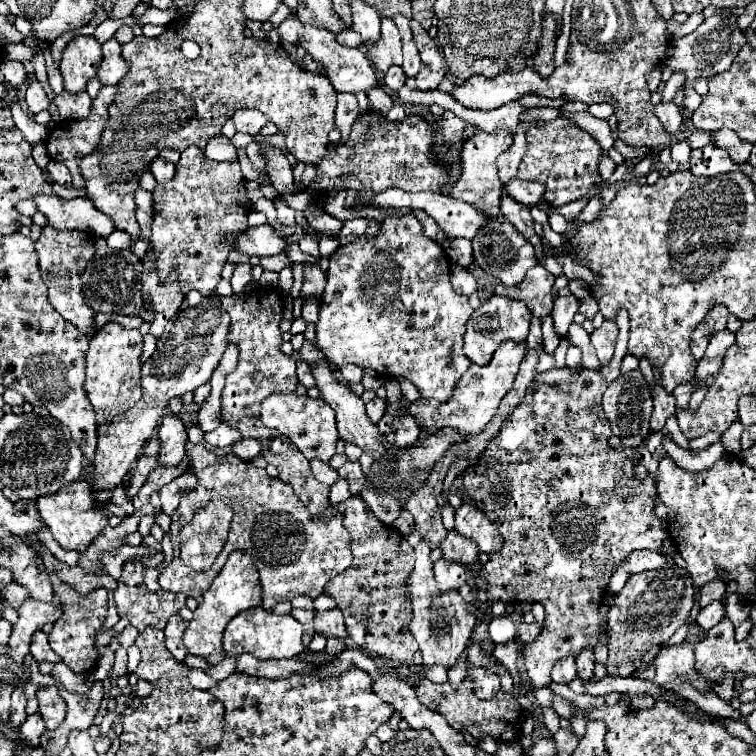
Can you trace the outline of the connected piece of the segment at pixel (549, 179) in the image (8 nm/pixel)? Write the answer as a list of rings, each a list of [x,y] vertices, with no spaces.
[[[557,117],[554,121],[545,122],[542,127],[531,127],[526,133],[526,139],[528,151],[518,167],[518,178],[538,181],[544,185],[546,191],[542,199],[548,205],[560,207],[580,199],[594,185],[598,163],[602,159],[602,147],[588,131],[570,123],[566,117]]]

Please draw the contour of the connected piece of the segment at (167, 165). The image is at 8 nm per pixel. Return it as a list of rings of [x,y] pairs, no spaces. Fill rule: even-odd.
[[[158,157],[158,159],[154,159],[154,161],[152,161],[150,169],[152,169],[154,179],[156,179],[158,183],[168,183],[168,181],[174,177],[176,165],[174,165],[174,163],[170,163],[170,161],[166,161],[166,159],[160,159],[160,157]]]

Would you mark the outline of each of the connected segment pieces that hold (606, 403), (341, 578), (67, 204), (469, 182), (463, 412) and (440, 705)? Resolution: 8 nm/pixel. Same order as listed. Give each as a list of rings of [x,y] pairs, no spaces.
[[[630,371],[614,379],[614,383],[604,391],[602,397],[602,409],[610,421],[612,433],[622,439],[622,445],[636,447],[642,443],[642,439],[650,433],[650,413],[652,413],[652,395],[650,385],[644,379],[642,371]]]
[[[350,497],[340,503],[338,509],[344,513],[344,527],[352,539],[350,549],[354,565],[330,579],[324,593],[336,599],[338,609],[344,613],[346,631],[356,647],[370,655],[410,663],[418,647],[408,631],[410,615],[404,583],[414,567],[414,549],[394,527],[380,523],[362,499]]]
[[[56,195],[34,197],[38,211],[42,211],[54,229],[90,231],[96,237],[108,237],[114,231],[110,217],[102,215],[88,197],[62,199]]]
[[[496,131],[496,133],[476,133],[470,141],[464,143],[460,151],[460,177],[456,183],[450,185],[450,195],[456,199],[462,199],[470,205],[476,205],[478,211],[484,211],[488,217],[498,217],[500,213],[500,197],[502,197],[502,183],[498,179],[498,167],[496,159],[500,153],[504,153],[512,145],[512,137],[508,131]]]
[[[500,343],[500,347],[496,349],[492,361],[488,365],[470,365],[468,371],[462,375],[462,379],[458,381],[454,395],[444,401],[438,403],[434,399],[420,399],[410,403],[410,413],[416,417],[418,425],[422,425],[424,429],[428,429],[430,433],[442,429],[442,427],[454,427],[460,429],[464,435],[476,435],[480,433],[486,423],[496,415],[496,409],[500,405],[500,401],[506,397],[506,393],[512,389],[516,373],[520,369],[520,363],[524,361],[528,353],[526,343]]]
[[[466,675],[456,691],[452,689],[452,685],[448,681],[432,683],[430,679],[422,677],[416,687],[416,695],[418,695],[420,703],[424,703],[428,709],[442,713],[456,731],[468,731],[474,739],[484,739],[490,735],[498,743],[514,743],[514,741],[520,741],[520,737],[522,737],[522,723],[528,713],[522,709],[522,705],[518,703],[518,699],[514,697],[512,691],[510,693],[500,691],[492,699],[482,701],[474,693],[474,679],[470,675]]]

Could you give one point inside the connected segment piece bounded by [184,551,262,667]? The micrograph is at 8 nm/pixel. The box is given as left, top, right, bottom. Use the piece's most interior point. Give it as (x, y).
(236, 588)

